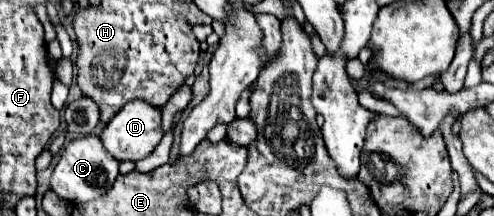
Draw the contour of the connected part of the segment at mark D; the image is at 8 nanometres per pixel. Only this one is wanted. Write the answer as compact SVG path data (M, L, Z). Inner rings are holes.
M134 99L130 103L126 103L114 117L112 121L100 131L100 139L106 147L106 151L116 157L118 161L122 159L130 159L130 161L138 161L148 157L154 147L160 143L160 139L164 137L162 131L162 121L160 121L160 109L152 107L150 103L144 103L142 99Z

